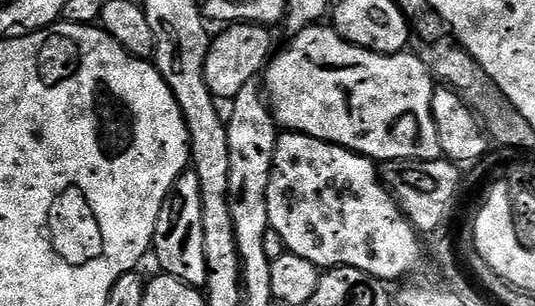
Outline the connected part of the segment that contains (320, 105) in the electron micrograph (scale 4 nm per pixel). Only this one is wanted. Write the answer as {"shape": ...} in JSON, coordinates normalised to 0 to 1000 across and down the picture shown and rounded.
{"shape":[[[593,82],[574,88],[568,101],[551,105],[544,118],[546,144],[531,170],[510,176],[497,229],[492,235],[492,281],[497,288],[497,320],[507,346],[508,373],[525,418],[553,428],[561,441],[578,441],[589,454],[600,454],[611,467],[628,467],[634,480],[645,480],[669,503],[684,510],[697,526],[723,526],[729,520],[819,520],[824,516],[822,477],[819,474],[819,422],[811,408],[807,379],[807,301],[811,261],[800,216],[785,193],[783,176],[750,173],[744,180],[708,180],[703,167],[692,167],[686,154],[665,154],[660,141],[645,134],[628,105],[626,85]]]}

